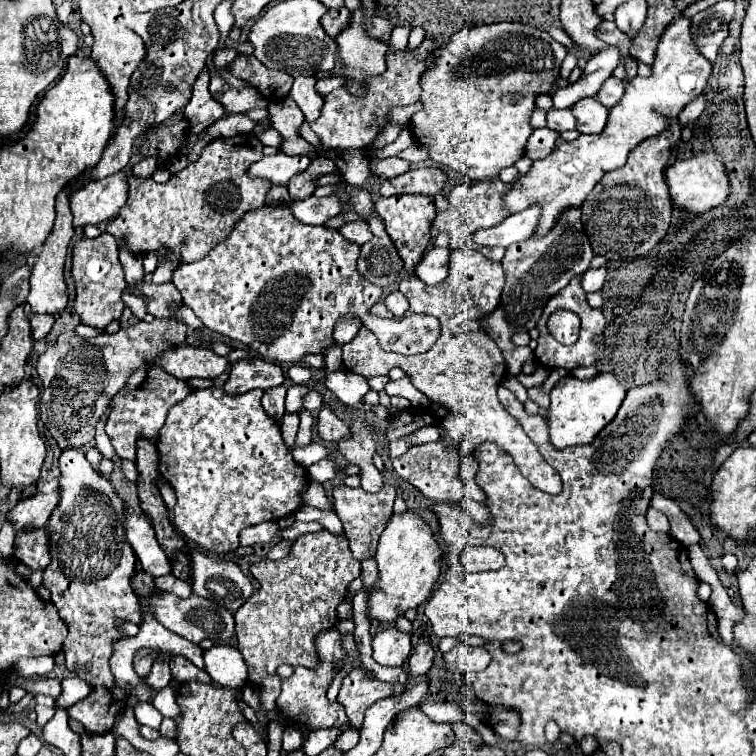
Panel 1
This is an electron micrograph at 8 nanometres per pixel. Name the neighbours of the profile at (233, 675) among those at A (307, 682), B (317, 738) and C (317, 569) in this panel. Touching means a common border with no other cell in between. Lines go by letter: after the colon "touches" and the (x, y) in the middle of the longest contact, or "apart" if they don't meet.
A: apart
B: apart
C: touches (244, 662)

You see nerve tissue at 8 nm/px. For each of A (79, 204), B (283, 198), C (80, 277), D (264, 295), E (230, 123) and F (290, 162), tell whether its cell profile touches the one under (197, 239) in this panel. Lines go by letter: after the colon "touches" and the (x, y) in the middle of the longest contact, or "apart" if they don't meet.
A: touches (126, 197)
B: touches (266, 195)
C: touches (112, 235)
D: touches (223, 239)
E: touches (234, 135)
F: touches (258, 177)

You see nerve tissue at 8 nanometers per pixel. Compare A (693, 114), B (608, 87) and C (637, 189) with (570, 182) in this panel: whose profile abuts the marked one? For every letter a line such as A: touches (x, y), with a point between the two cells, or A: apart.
A: touches (689, 102)
B: touches (620, 99)
C: touches (627, 158)

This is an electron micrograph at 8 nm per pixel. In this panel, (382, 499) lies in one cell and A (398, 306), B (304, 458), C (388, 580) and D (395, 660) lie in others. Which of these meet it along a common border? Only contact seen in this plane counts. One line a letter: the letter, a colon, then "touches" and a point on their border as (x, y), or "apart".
A: apart
B: apart
C: touches (381, 534)
D: apart

